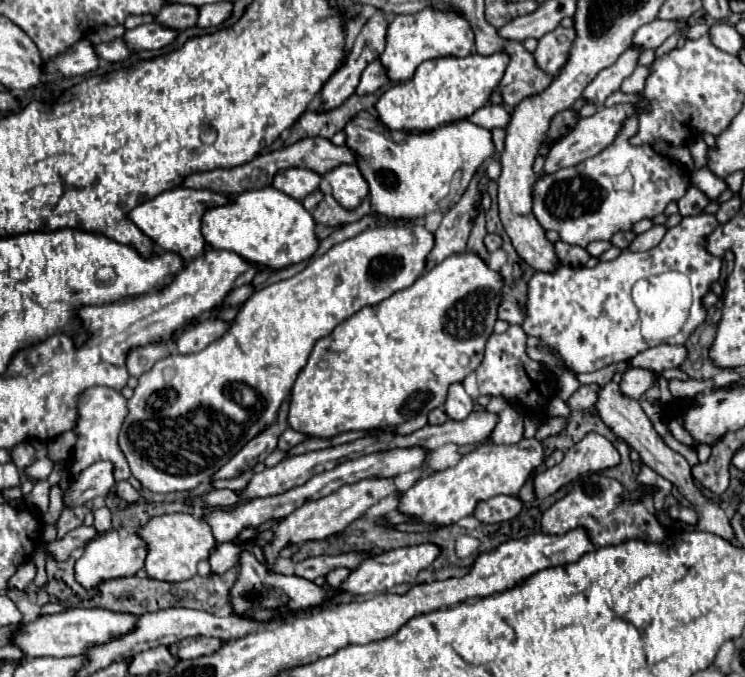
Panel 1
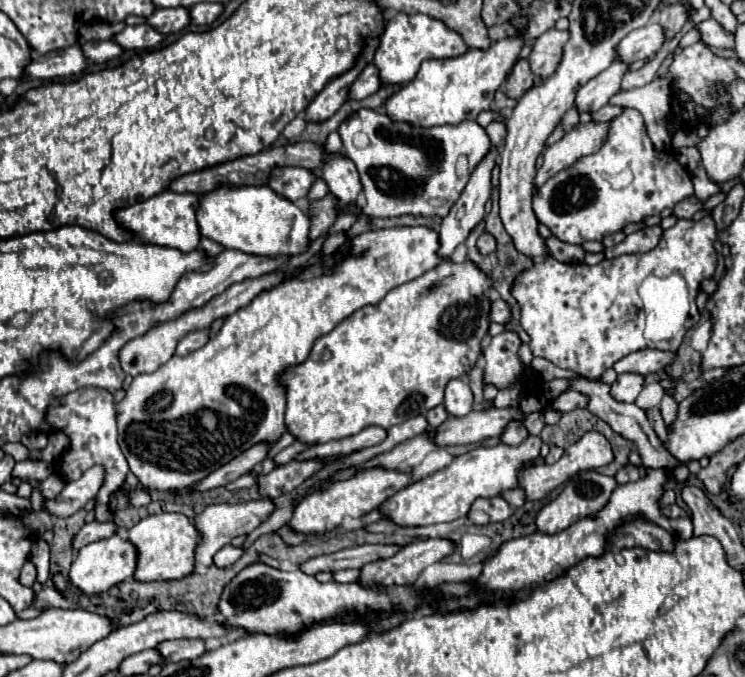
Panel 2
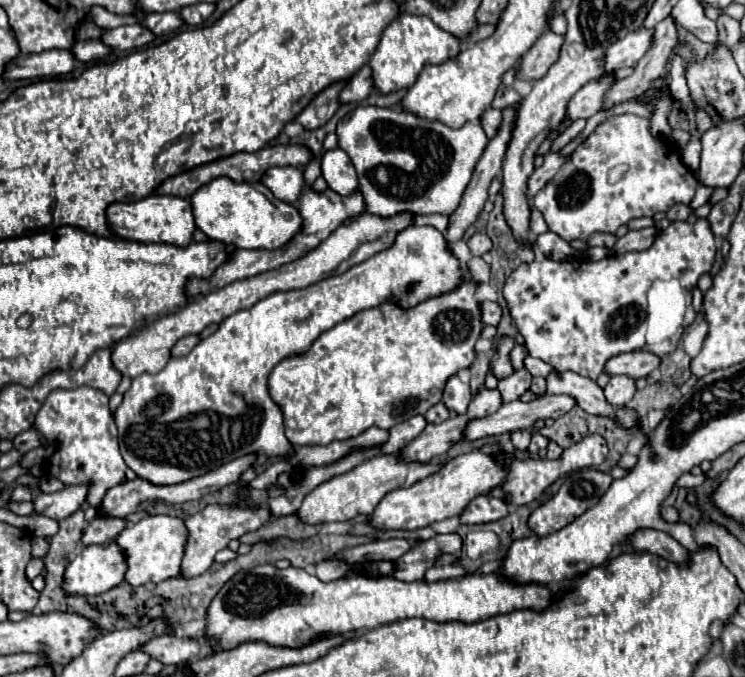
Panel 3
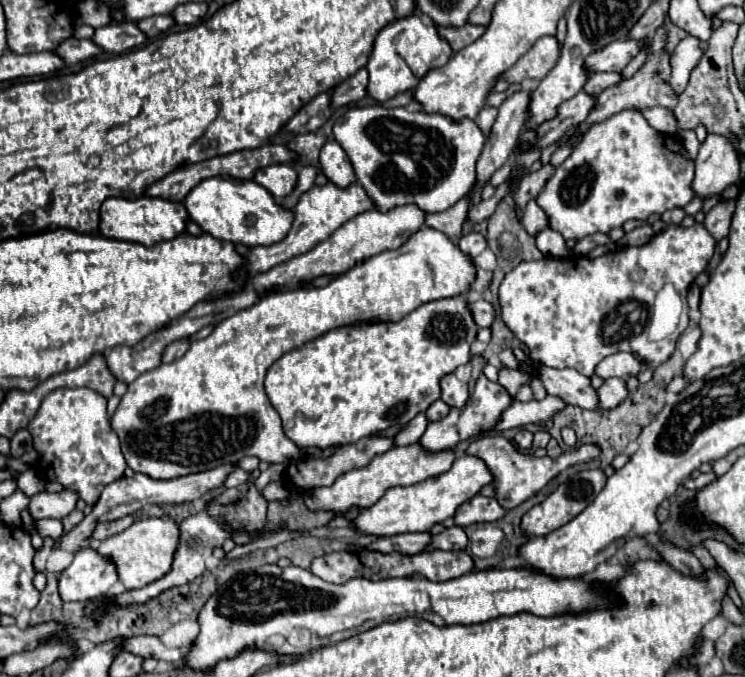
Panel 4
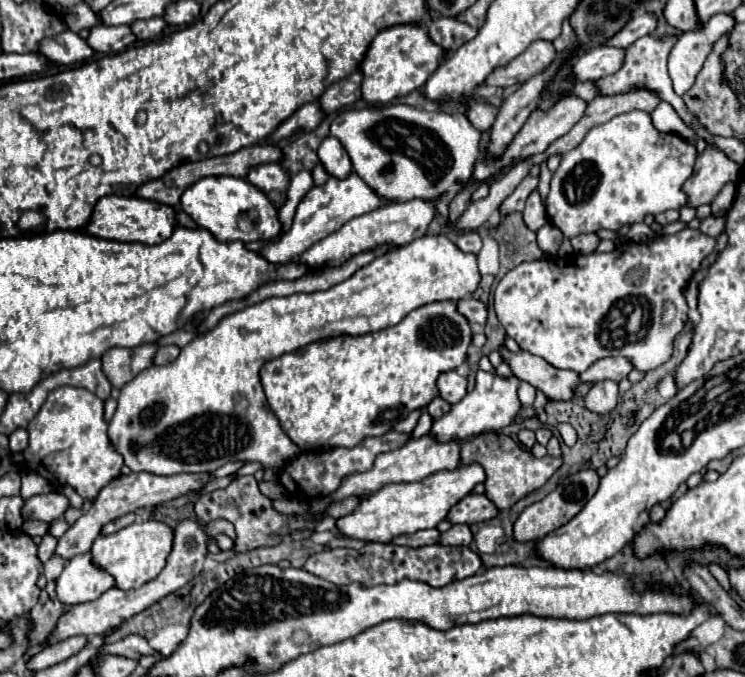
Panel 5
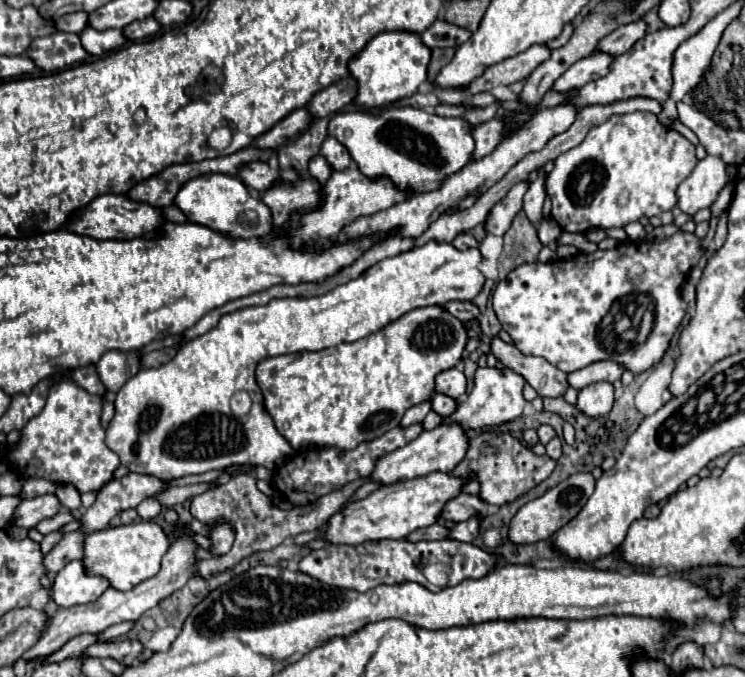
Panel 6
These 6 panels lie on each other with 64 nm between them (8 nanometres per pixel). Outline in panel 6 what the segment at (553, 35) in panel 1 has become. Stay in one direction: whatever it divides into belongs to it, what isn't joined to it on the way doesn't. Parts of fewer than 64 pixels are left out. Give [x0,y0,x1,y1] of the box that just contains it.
[466,44,550,94]

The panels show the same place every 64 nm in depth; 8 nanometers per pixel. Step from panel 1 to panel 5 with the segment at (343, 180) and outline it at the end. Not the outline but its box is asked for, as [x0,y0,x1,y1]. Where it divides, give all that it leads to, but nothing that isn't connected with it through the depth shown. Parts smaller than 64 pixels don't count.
[318,136,352,180]

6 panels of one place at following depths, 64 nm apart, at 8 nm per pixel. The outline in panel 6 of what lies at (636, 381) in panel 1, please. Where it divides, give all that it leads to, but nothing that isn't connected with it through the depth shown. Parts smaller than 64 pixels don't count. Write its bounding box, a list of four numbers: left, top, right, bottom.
[578,382,614,418]

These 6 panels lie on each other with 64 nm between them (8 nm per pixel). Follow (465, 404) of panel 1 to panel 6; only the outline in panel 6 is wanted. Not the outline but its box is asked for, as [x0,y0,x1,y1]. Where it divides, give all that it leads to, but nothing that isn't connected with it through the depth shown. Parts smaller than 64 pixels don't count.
[436,368,466,400]

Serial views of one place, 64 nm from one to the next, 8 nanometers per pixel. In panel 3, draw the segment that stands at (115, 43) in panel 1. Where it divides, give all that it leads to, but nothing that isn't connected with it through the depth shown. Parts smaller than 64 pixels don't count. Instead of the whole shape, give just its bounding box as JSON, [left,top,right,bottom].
[72,40,114,62]

